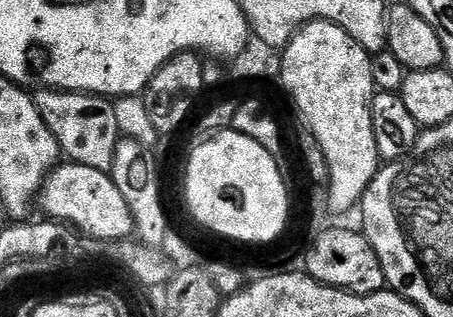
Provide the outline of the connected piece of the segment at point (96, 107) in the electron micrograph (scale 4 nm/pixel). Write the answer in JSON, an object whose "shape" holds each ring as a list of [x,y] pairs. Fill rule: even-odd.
{"shape":[[[38,89],[33,92],[34,104],[38,106],[44,125],[56,137],[59,152],[69,162],[92,167],[110,173],[113,157],[116,156],[119,141],[116,113],[113,102],[100,95],[84,95],[80,91],[51,91]],[[67,155],[67,156],[66,156]]]}

